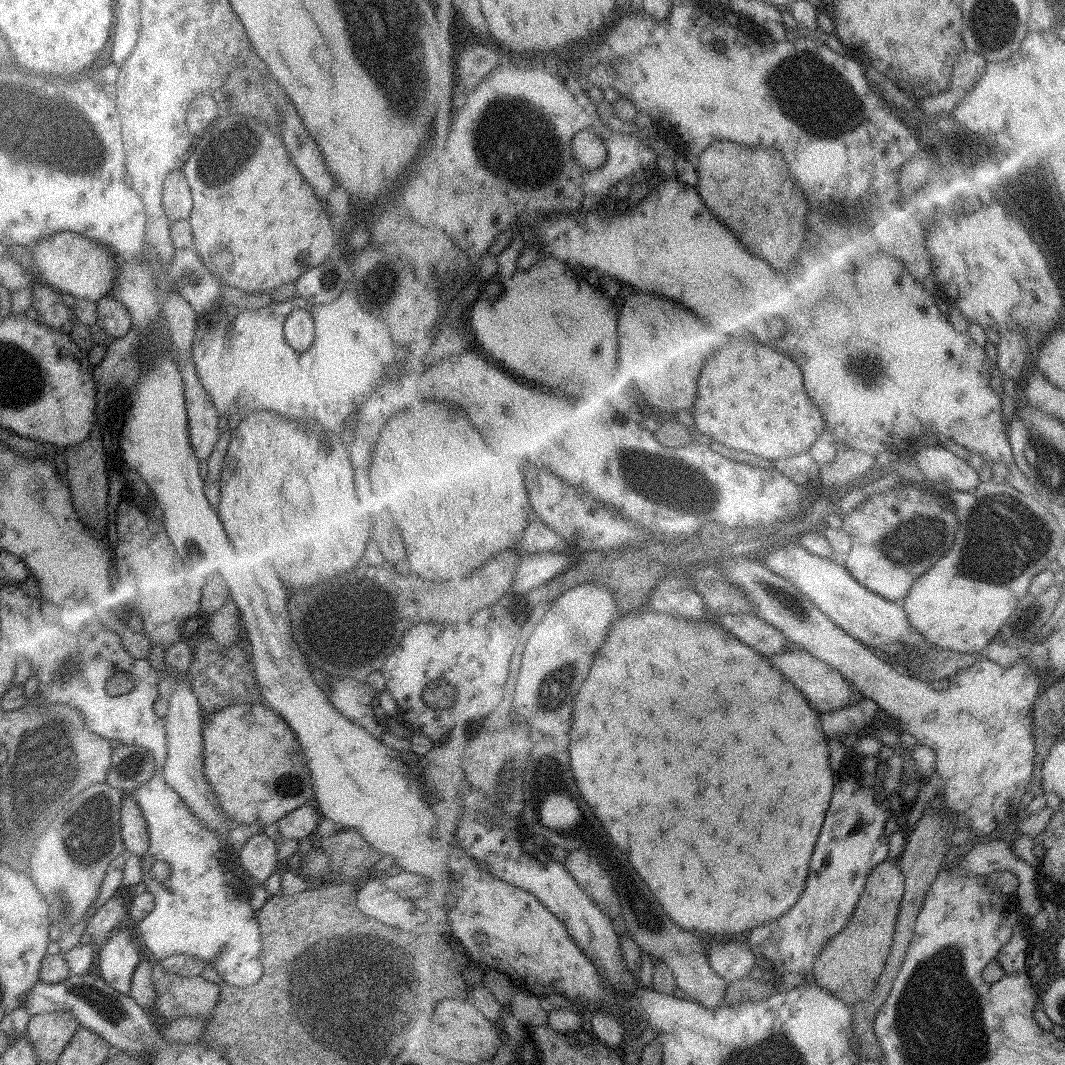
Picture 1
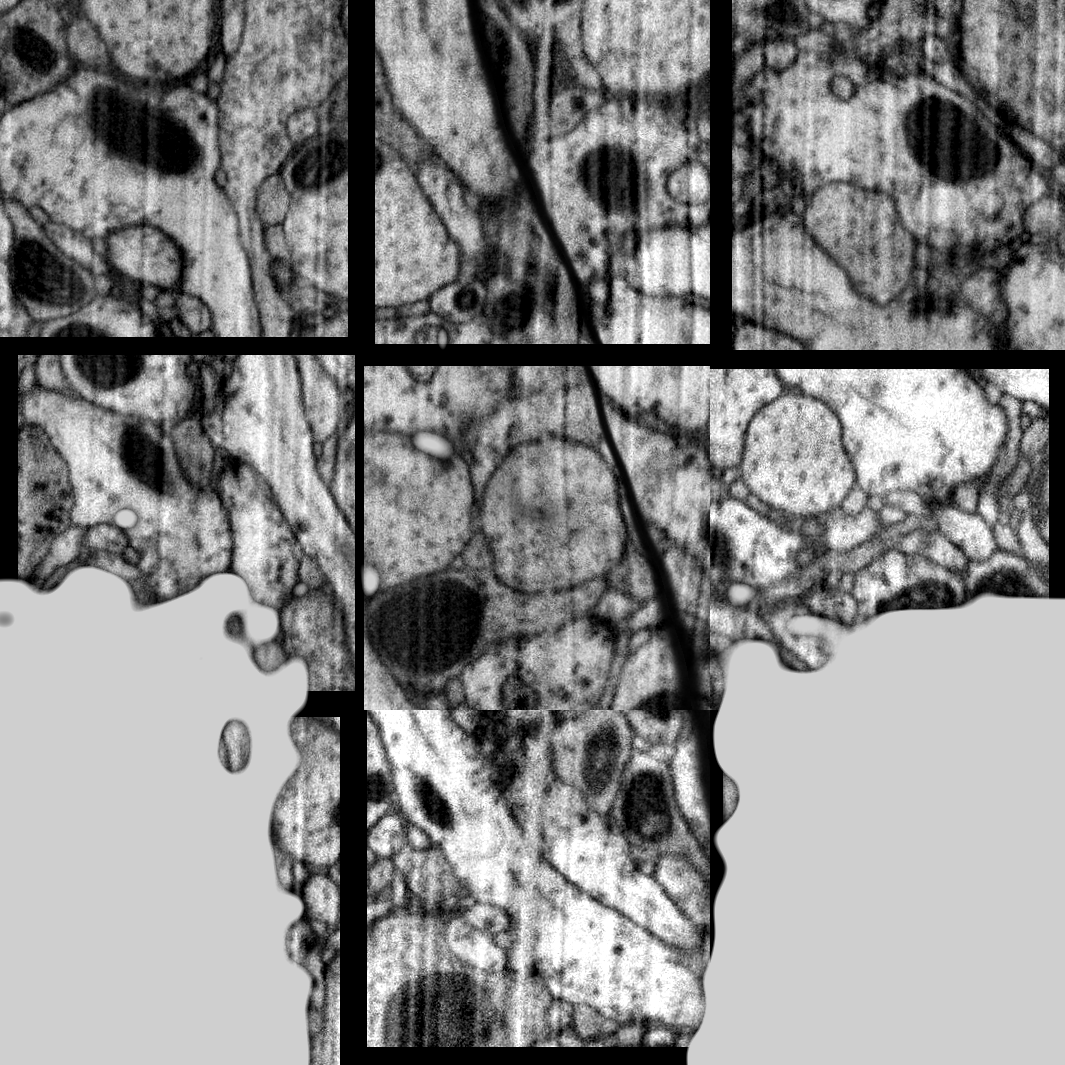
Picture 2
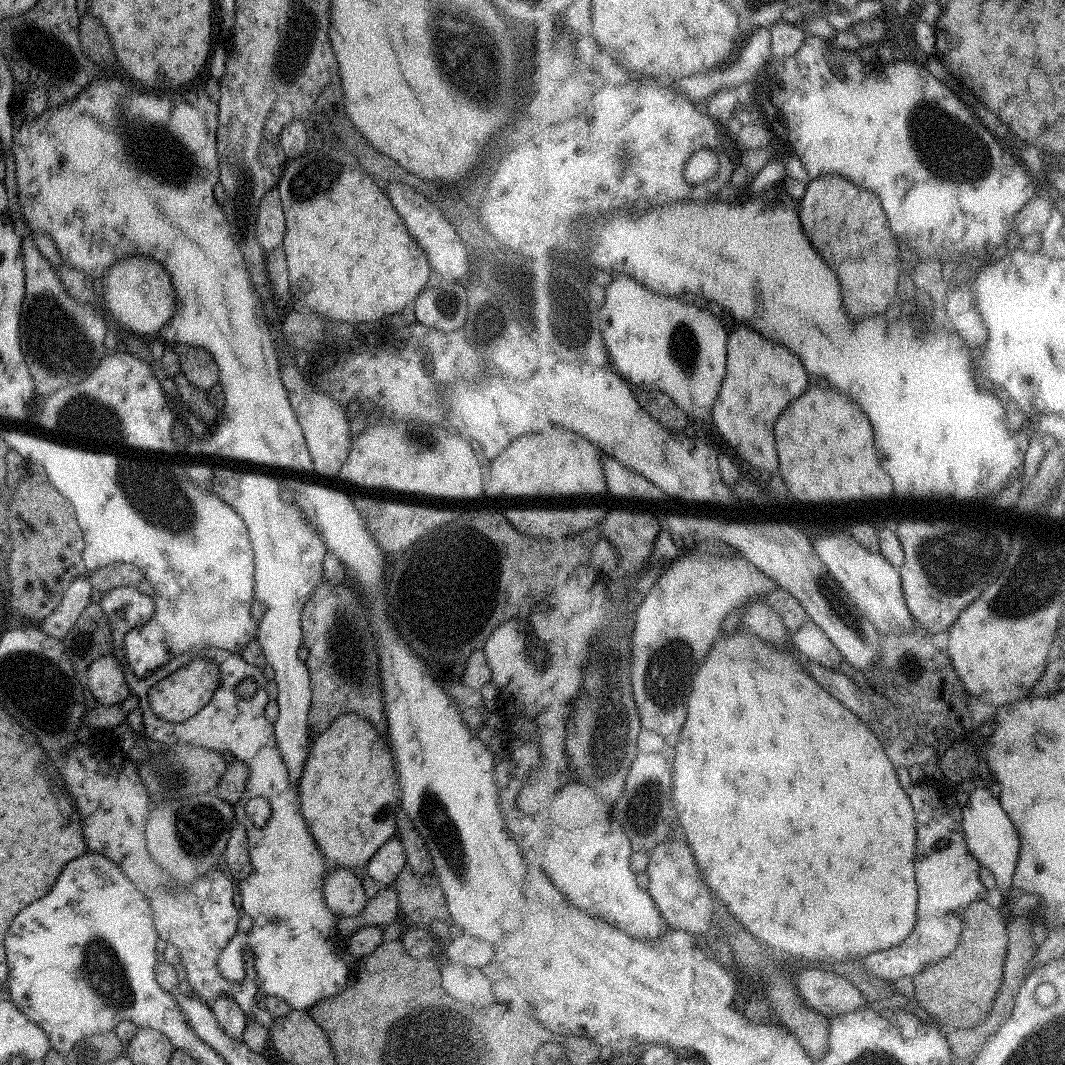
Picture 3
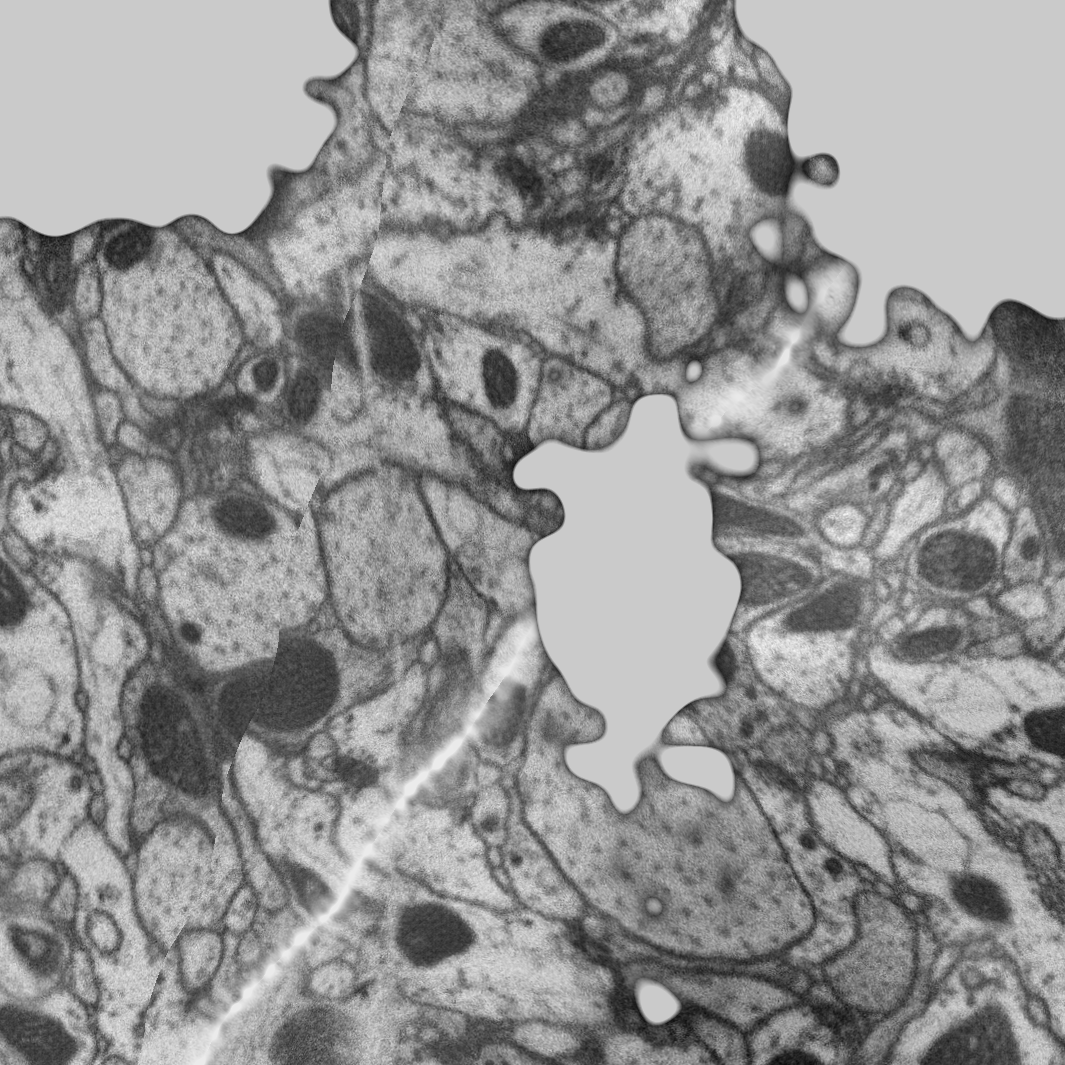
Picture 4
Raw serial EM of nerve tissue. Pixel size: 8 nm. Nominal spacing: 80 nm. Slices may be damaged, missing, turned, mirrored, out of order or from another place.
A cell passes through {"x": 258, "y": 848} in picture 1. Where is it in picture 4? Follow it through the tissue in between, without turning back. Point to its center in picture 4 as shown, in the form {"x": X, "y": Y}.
{"x": 199, "y": 952}

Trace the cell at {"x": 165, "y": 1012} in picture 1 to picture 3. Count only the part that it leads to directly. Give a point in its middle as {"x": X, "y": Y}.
{"x": 301, "y": 1043}

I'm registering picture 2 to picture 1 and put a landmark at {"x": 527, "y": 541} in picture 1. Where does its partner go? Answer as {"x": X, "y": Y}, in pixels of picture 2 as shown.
{"x": 627, "y": 567}

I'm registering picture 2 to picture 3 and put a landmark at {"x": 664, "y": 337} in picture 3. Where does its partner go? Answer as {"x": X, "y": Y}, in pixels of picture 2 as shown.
{"x": 667, "y": 337}

